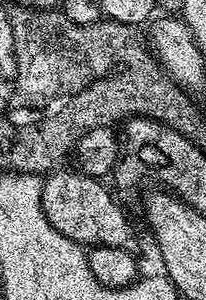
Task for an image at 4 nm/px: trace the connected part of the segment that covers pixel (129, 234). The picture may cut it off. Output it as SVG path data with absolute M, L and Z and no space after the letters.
M75 169L54 171L44 179L42 213L46 213L46 221L50 221L50 225L62 233L62 237L70 237L70 241L79 243L85 249L109 247L139 252L140 243L128 224L127 213L120 208L119 201L103 187L104 183L99 178L83 175Z

